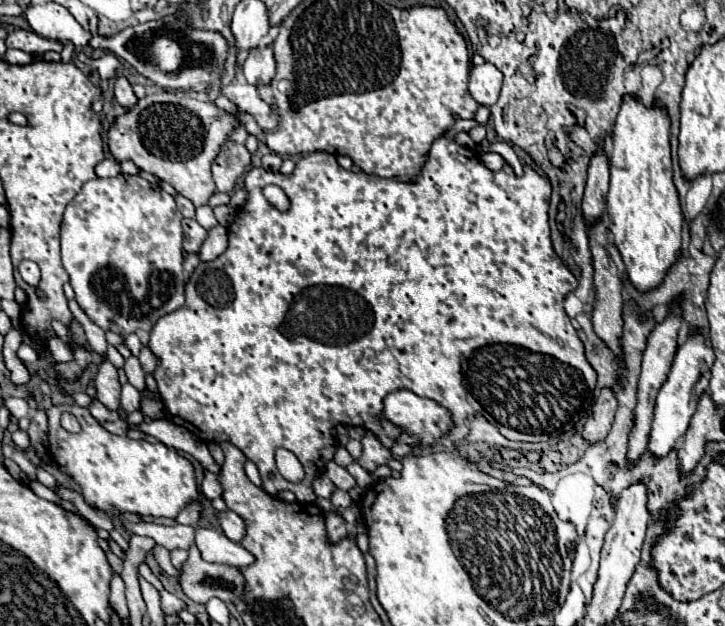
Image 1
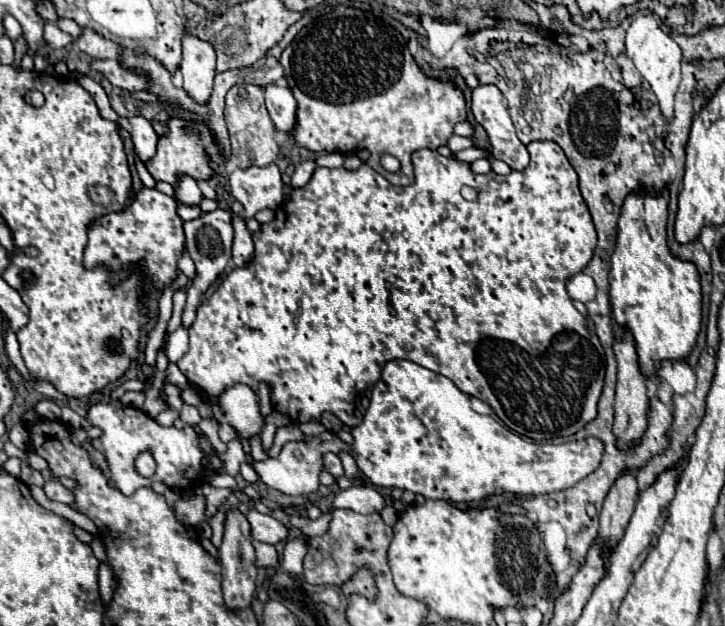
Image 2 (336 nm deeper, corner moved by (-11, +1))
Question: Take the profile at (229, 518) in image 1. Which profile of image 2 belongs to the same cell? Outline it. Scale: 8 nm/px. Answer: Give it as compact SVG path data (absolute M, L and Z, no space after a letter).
M250 509L248 517L250 517L250 525L252 525L252 537L256 541L274 545L274 543L286 539L288 529L280 521L276 521L272 515L262 515L256 509Z

